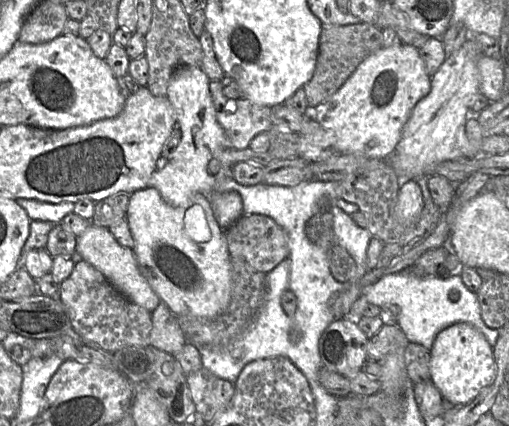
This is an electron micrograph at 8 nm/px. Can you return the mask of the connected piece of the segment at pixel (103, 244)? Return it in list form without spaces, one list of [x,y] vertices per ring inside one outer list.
[[[89,223],[86,231],[77,237],[76,252],[80,254],[82,260],[99,270],[125,297],[149,312],[152,313],[162,302],[141,273],[133,249],[120,245],[109,228]]]

